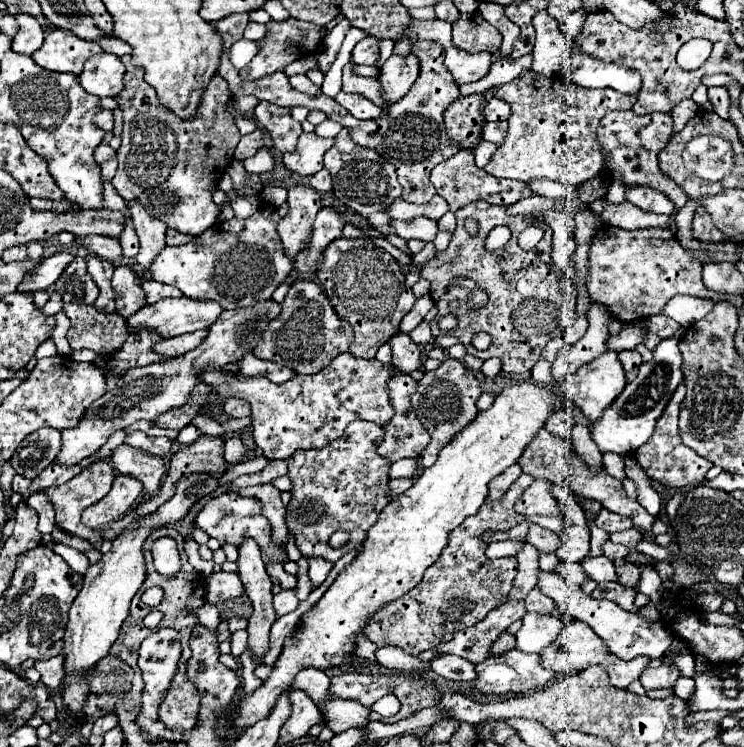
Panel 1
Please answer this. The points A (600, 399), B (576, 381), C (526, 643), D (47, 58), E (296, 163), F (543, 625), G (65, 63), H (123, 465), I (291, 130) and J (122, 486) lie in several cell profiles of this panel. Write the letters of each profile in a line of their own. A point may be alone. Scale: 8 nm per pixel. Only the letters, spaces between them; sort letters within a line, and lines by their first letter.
A B
C F
D G
E
H
I
J

